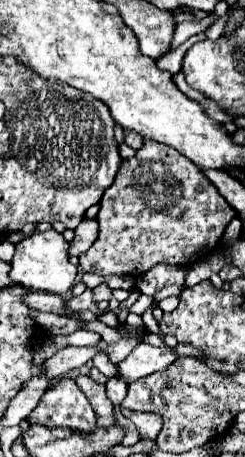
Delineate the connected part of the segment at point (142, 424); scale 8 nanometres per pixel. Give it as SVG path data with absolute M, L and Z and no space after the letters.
M121 408L121 414L127 416L137 426L141 440L157 438L157 430L161 430L161 418L157 418L157 414L143 414L143 412L133 412L133 410L125 410L125 408Z

